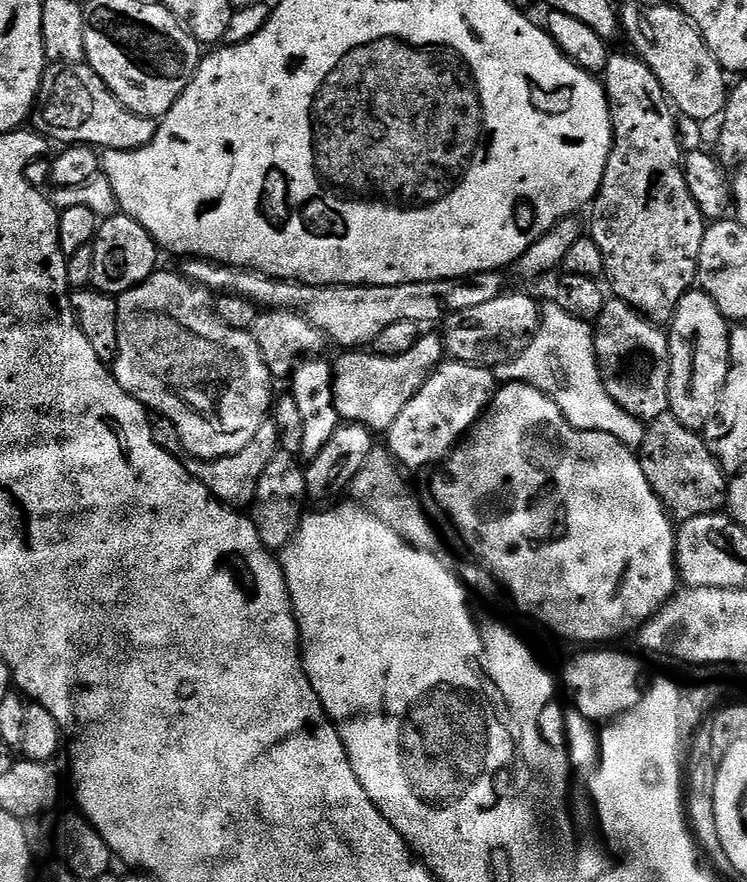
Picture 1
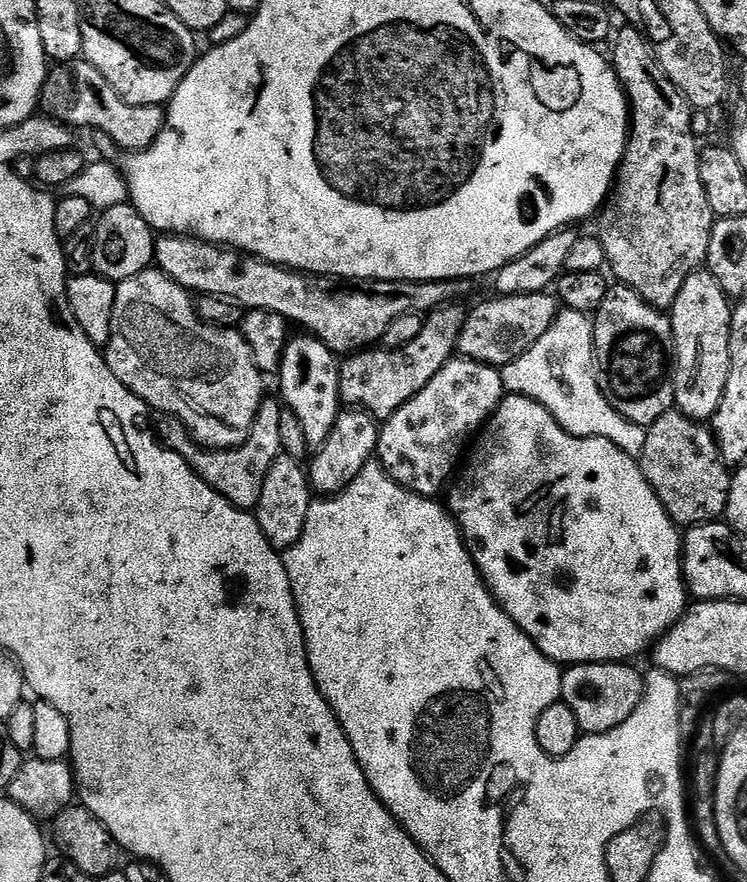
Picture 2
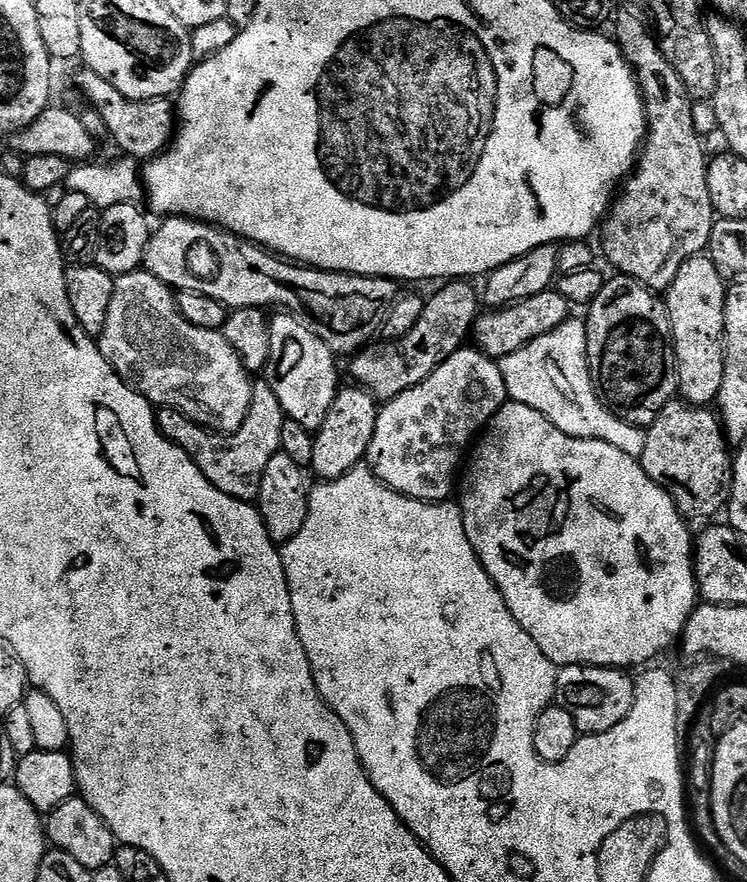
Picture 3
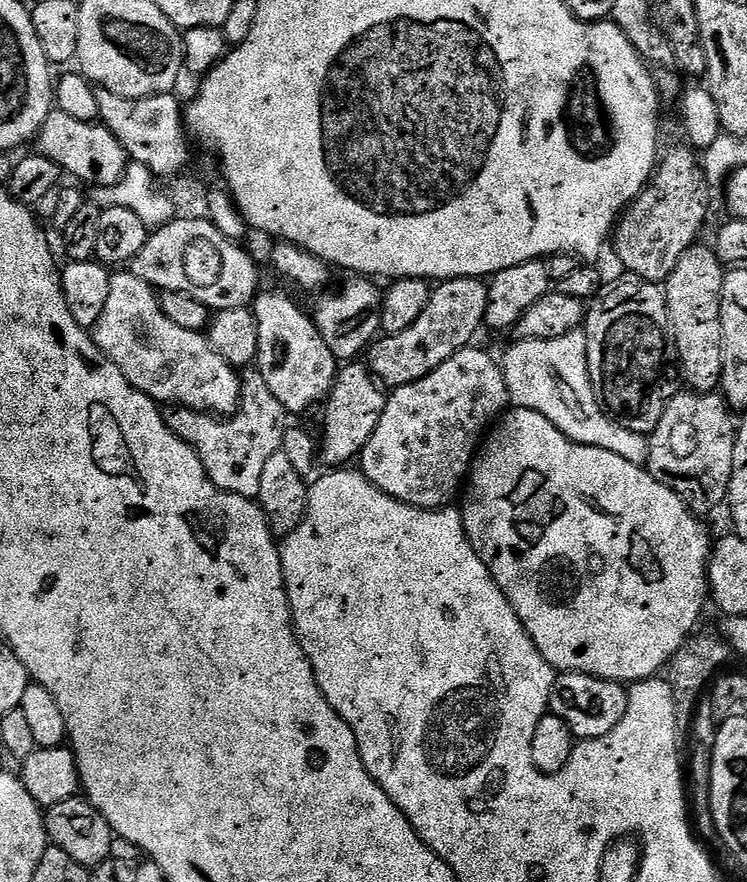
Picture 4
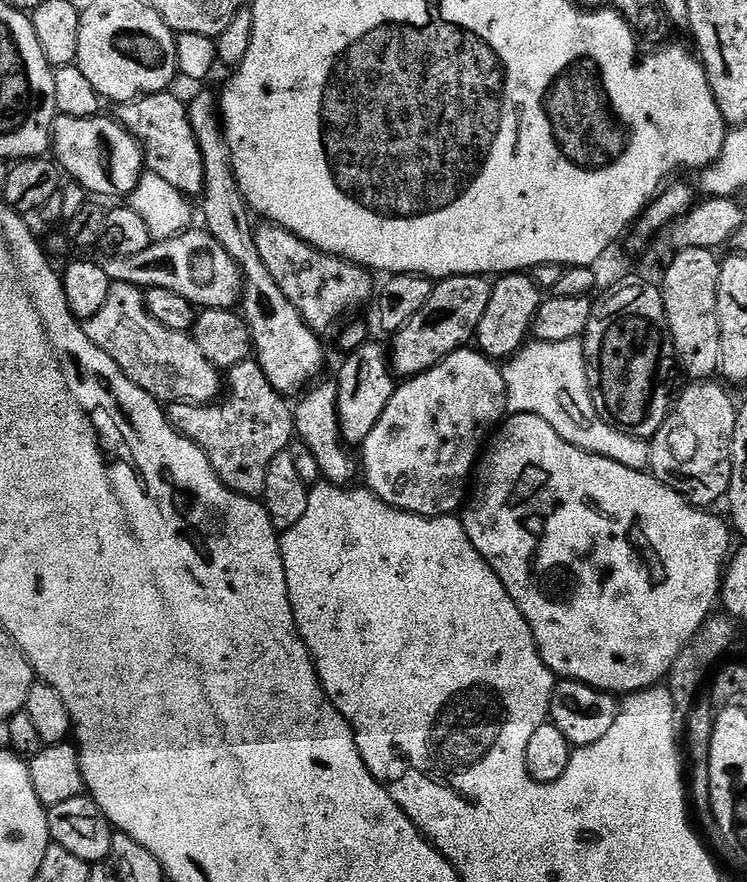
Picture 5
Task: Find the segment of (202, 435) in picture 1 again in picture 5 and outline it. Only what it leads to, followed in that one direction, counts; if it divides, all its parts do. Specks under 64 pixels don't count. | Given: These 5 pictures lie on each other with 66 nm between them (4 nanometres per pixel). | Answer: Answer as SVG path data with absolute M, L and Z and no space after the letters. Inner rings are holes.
M113 284L106 306L102 306L94 318L83 321L83 325L86 338L90 338L98 350L110 354L122 374L155 400L165 405L211 404L221 395L222 376L218 369L198 350L189 333L166 330L162 322L150 315L141 289L129 284Z

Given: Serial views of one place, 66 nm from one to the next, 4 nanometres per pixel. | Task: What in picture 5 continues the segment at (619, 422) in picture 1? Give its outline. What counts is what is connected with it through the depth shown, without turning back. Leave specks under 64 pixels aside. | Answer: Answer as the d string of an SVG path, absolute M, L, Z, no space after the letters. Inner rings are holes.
M567 340L566 342L535 342L525 343L524 347L503 365L506 394L508 395L508 412L515 414L534 414L542 418L542 422L550 422L554 430L566 442L578 446L595 456L610 458L622 466L630 466L630 470L645 471L650 465L652 445L647 440L640 440L625 432L619 432L610 426L598 414L594 402L590 398L590 386L586 378L586 362L584 361L584 345L580 340Z

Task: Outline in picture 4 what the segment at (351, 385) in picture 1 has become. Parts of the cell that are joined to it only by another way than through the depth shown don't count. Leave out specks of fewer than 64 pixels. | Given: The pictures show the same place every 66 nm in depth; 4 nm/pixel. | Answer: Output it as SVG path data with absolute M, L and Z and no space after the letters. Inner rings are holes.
M463 276L457 280L446 280L432 288L426 310L418 322L402 334L384 334L367 349L366 363L372 375L385 389L395 390L426 378L442 362L454 358L463 348L469 347L476 331L484 328L484 315L488 305L488 284L474 276Z

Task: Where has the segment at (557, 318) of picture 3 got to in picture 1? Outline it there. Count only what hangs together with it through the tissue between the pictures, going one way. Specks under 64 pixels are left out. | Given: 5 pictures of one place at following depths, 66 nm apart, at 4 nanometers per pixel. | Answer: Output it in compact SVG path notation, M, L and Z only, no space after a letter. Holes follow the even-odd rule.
M505 291L482 306L470 306L470 310L458 310L447 317L448 329L442 332L447 355L461 364L495 366L515 360L530 346L534 334L540 328L542 304L524 292Z

